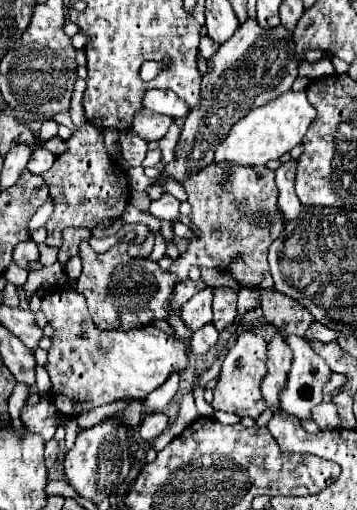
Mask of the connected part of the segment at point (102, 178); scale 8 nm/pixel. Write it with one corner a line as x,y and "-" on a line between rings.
85,122
69,140
65,140
67,150
57,156
51,170
43,174
43,180
49,186
49,198
53,200
53,214
47,220
47,244
61,244
61,230
67,226
85,226
93,228
99,224
99,218
119,218
127,204
127,174
109,158
103,132

